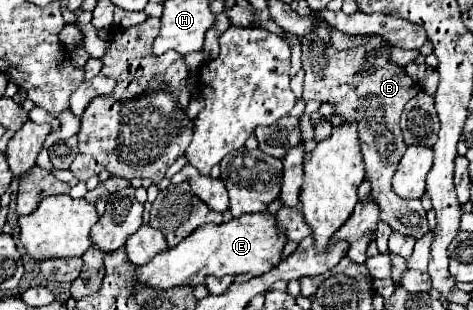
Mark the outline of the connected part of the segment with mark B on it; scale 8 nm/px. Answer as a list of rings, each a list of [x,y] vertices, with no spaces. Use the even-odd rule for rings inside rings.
[[[320,16],[316,18],[320,22],[320,26],[316,26],[316,34],[302,38],[302,68],[306,70],[302,98],[306,102],[312,98],[320,102],[328,102],[334,106],[334,112],[338,116],[346,118],[346,122],[358,122],[362,154],[366,164],[366,180],[372,184],[372,198],[376,198],[380,206],[380,220],[390,224],[392,230],[412,236],[414,240],[420,240],[424,234],[430,232],[426,210],[422,208],[420,200],[404,202],[404,198],[396,198],[390,184],[398,168],[398,162],[406,150],[402,140],[402,130],[398,124],[400,114],[406,102],[420,92],[420,86],[404,72],[404,68],[392,64],[386,56],[374,60],[360,60],[360,54],[374,52],[374,42],[384,42],[380,36],[370,36],[368,42],[360,48],[352,48],[344,52],[332,50],[332,46],[324,42],[324,38],[328,38],[328,34],[324,34],[324,30],[328,30],[328,24]],[[366,62],[376,66],[374,74],[358,76],[360,66],[364,66]]]

